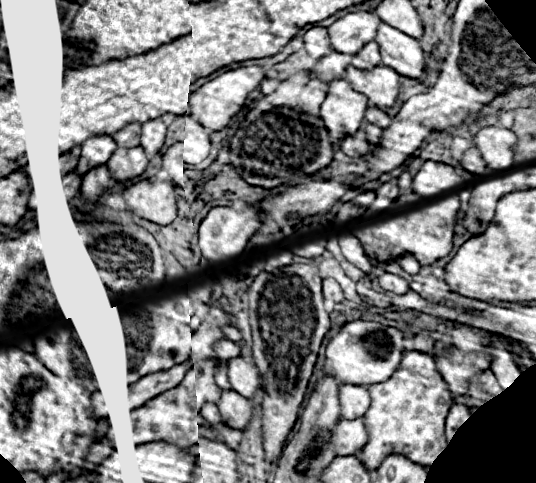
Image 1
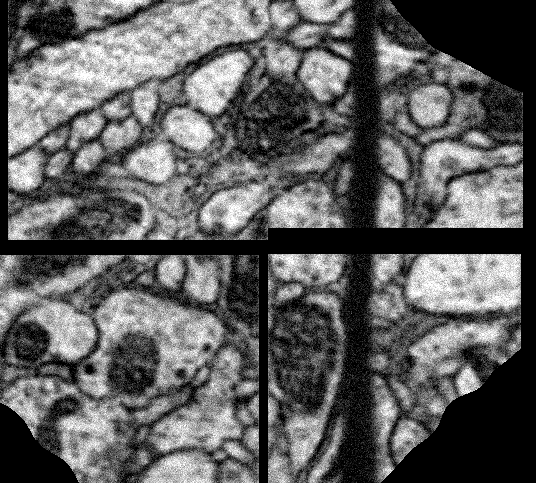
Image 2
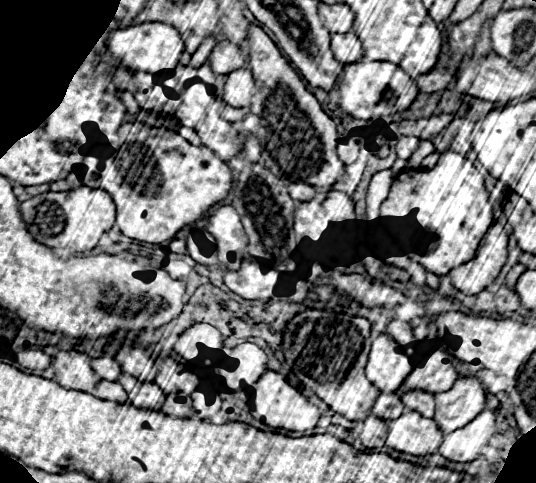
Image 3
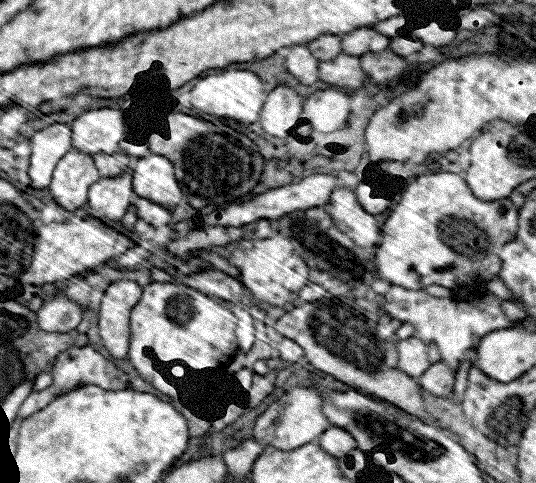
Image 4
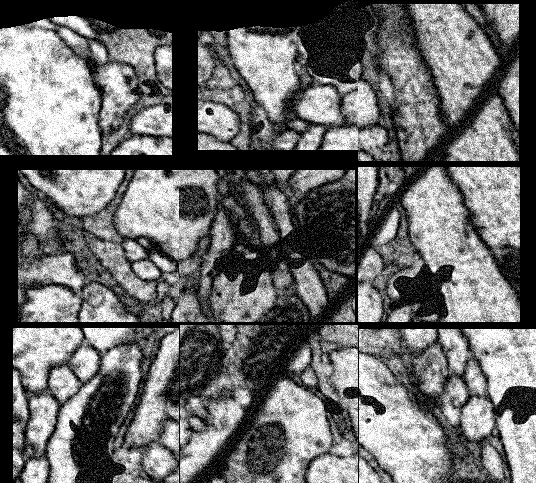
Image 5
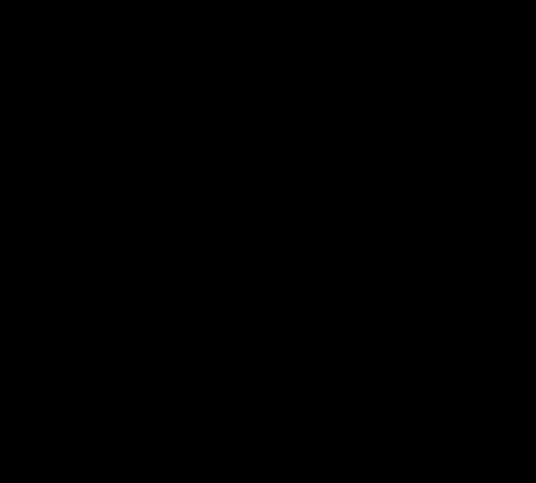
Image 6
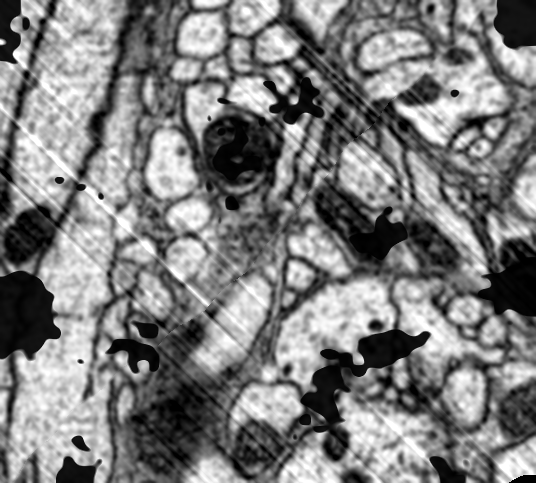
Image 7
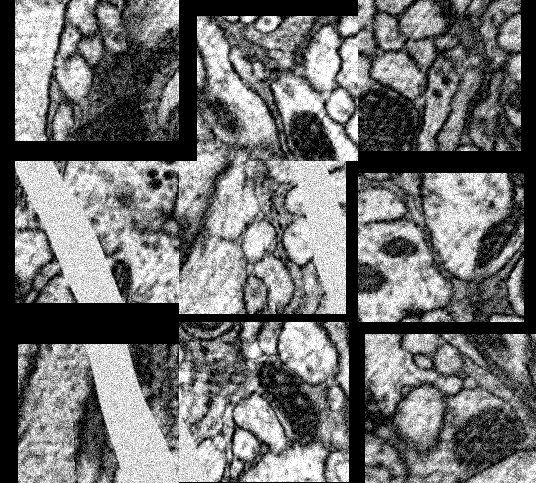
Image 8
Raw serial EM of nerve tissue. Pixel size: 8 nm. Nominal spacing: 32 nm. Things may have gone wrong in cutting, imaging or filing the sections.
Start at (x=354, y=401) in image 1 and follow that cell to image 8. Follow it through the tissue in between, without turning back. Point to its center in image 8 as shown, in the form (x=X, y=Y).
(x=339, y=105)

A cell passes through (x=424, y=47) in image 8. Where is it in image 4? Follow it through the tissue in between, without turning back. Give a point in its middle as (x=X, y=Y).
(x=155, y=215)

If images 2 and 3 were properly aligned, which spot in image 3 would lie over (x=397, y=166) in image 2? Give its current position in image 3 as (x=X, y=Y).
(x=494, y=241)

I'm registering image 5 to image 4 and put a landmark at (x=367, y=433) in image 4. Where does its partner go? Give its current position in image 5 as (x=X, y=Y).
(x=97, y=395)

